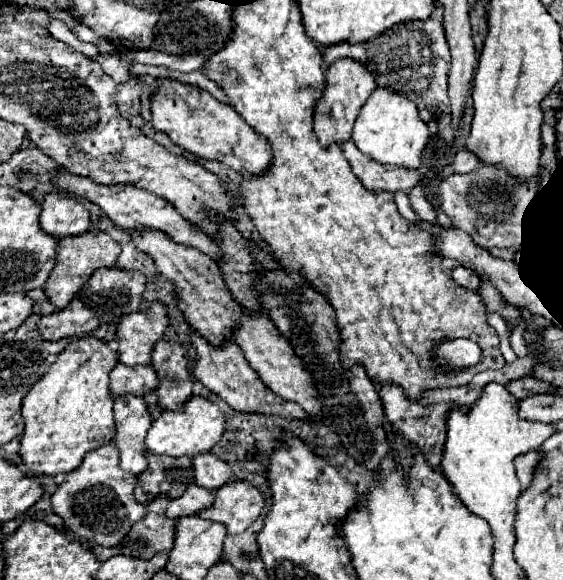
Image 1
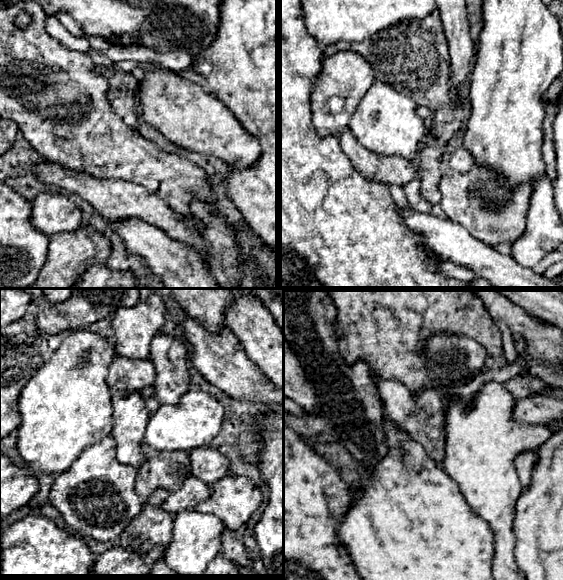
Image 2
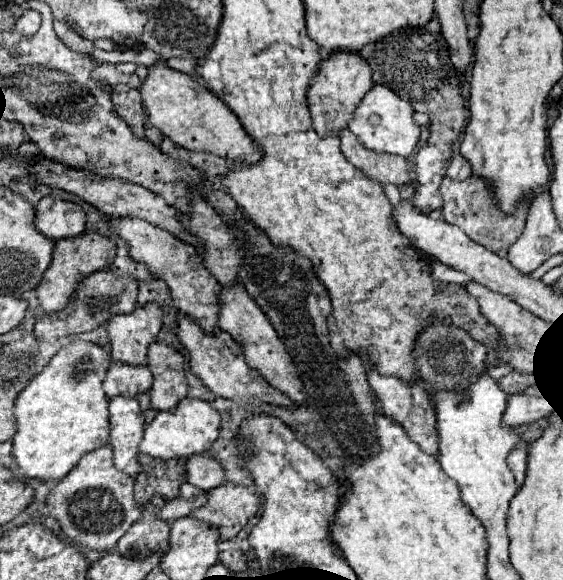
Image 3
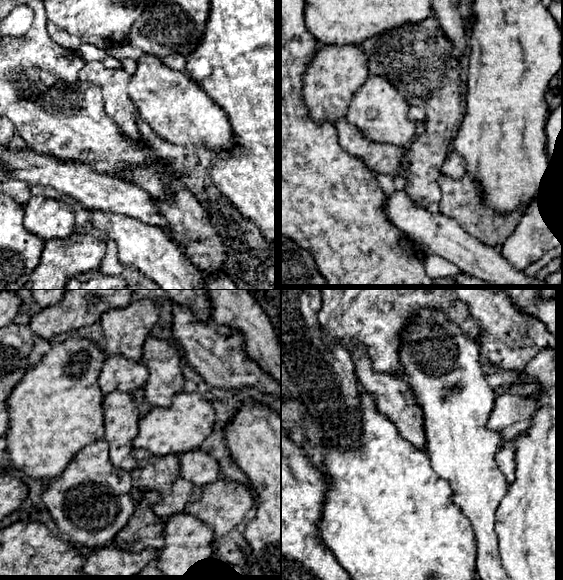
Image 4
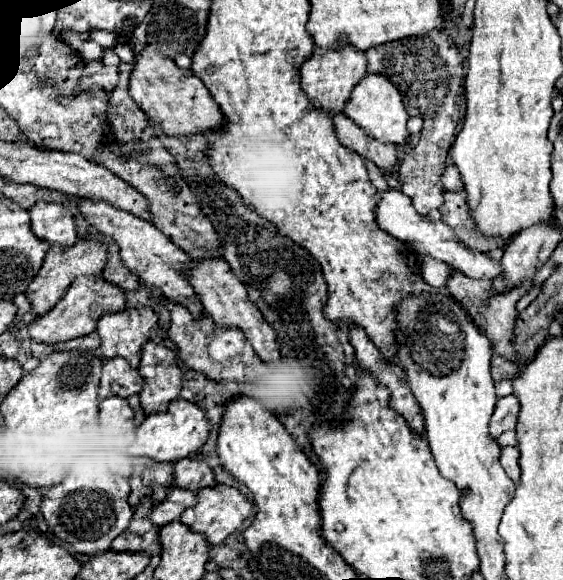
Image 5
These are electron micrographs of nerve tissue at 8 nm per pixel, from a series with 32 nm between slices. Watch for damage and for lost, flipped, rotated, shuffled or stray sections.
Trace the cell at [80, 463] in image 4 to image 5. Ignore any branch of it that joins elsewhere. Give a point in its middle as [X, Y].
[87, 511]

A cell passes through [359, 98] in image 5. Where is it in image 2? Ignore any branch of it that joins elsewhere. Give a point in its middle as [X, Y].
[385, 122]

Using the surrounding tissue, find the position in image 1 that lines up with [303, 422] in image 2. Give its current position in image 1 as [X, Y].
[300, 421]

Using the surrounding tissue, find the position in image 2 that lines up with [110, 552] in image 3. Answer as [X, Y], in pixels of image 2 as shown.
[111, 545]

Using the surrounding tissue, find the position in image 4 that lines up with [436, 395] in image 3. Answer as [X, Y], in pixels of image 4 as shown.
[428, 394]

